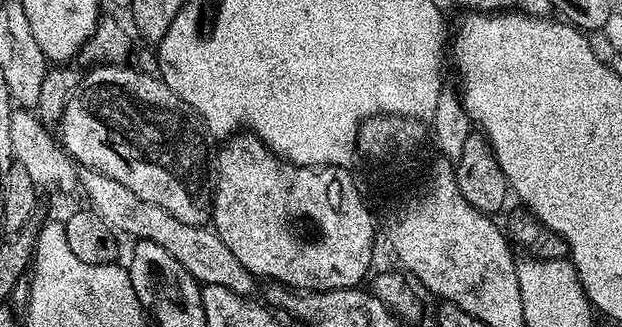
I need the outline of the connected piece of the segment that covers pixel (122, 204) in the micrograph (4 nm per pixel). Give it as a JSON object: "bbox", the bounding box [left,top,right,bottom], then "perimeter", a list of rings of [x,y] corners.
{"bbox":[79,169,255,296],"perimeter":[[[82,169],[79,174],[79,186],[89,197],[88,205],[118,235],[130,234],[133,240],[151,240],[151,244],[159,244],[170,256],[175,256],[187,272],[198,282],[207,286],[227,286],[242,296],[252,295],[255,279],[252,274],[231,256],[231,248],[223,244],[223,240],[212,229],[205,226],[183,224],[183,220],[175,220],[171,212],[159,208],[159,204],[151,204],[143,200],[143,196],[135,196],[131,188],[123,188],[115,180],[111,180],[98,170]]]}

